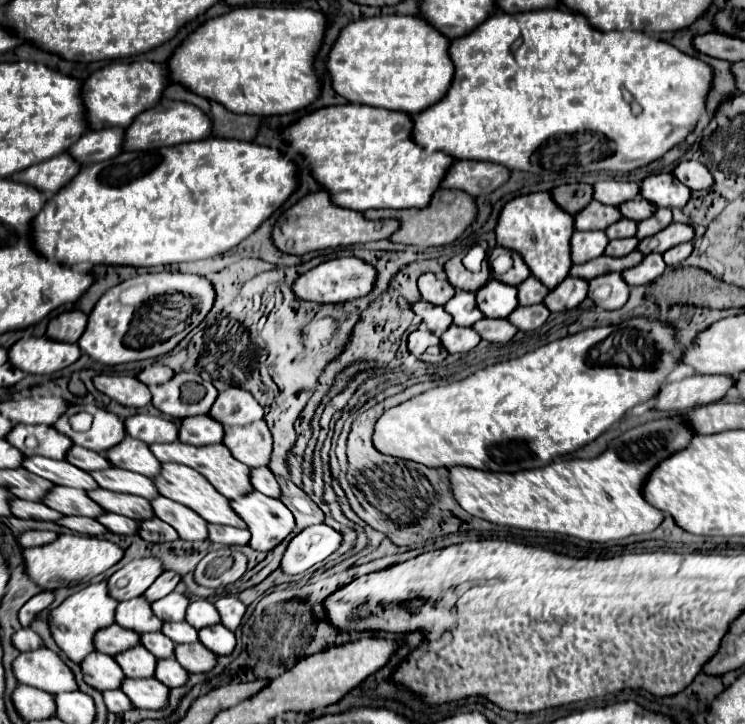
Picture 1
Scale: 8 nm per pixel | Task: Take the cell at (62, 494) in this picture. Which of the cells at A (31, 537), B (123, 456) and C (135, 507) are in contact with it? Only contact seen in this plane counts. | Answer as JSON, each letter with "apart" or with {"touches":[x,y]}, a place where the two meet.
{"A":"apart","B":"apart","C":{"touches":[96,502]}}

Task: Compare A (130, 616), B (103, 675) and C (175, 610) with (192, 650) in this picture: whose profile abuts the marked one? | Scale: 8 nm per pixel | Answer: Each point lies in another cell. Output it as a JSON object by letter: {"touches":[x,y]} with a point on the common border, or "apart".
{"A":"apart","B":"apart","C":"apart"}

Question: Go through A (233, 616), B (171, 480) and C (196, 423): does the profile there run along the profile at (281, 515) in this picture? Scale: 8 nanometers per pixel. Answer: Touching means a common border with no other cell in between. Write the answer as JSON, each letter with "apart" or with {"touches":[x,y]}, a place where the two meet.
{"A":"apart","B":{"touches":[238,515]},"C":"apart"}

